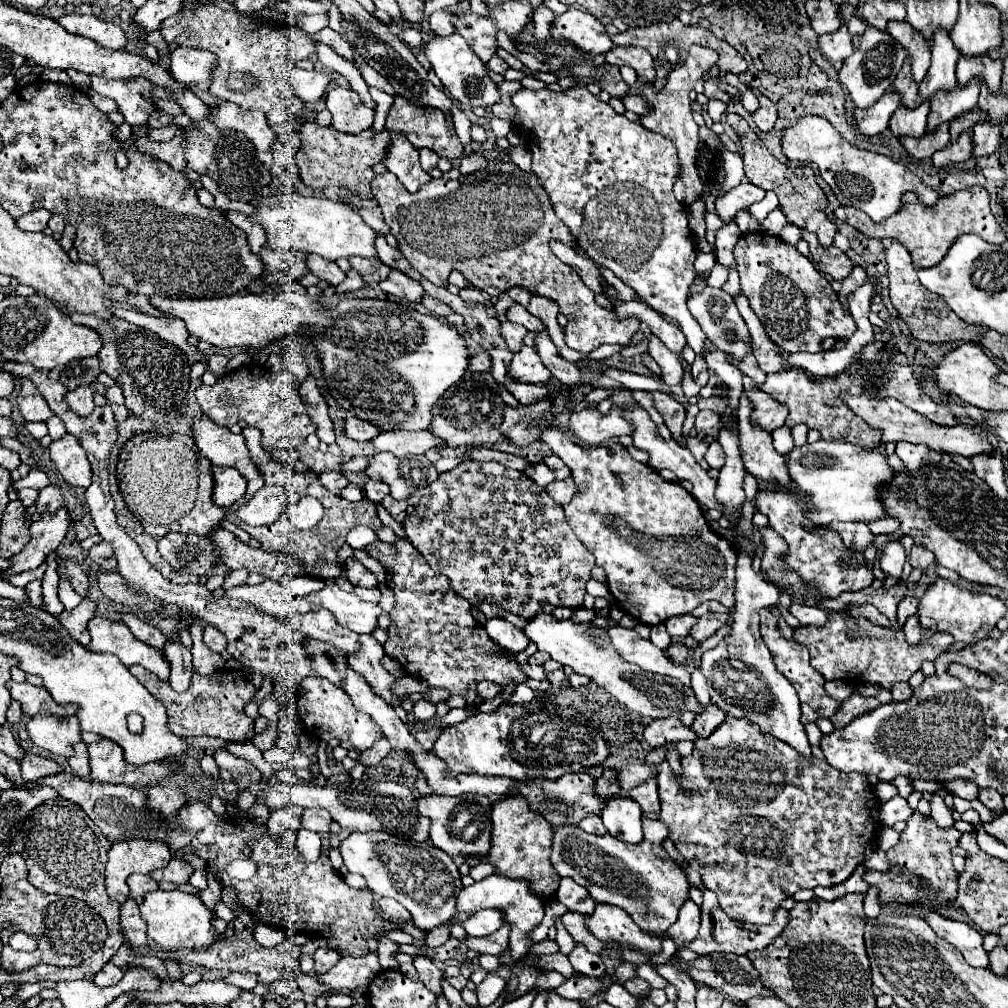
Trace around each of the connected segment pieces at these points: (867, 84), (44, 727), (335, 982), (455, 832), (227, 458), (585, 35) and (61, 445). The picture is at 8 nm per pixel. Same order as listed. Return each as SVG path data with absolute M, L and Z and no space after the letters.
M868 27L864 35L854 37L852 45L854 53L848 59L844 59L838 75L840 83L848 89L854 107L868 109L888 91L890 83L894 81L894 75L898 75L906 59L906 51L902 51L902 47L898 47L898 43L894 43L894 39L890 39L886 31L874 31L874 27Z
M38 715L28 721L26 729L34 745L60 757L74 755L72 745L80 741L80 727L76 715L70 717Z
M370 951L364 957L342 957L326 975L316 975L318 983L328 985L332 989L356 989L368 987L372 979L382 971L378 953Z
M426 795L416 799L420 815L430 817L430 839L436 847L446 851L450 857L468 857L468 855L486 855L492 841L492 801L482 795Z
M194 419L192 437L200 453L212 465L234 467L248 481L248 491L256 493L262 489L264 481L248 455L242 435L234 435L228 427L220 427L210 419Z
M570 9L552 23L552 37L554 39L568 39L586 51L588 55L608 53L612 49L610 35L606 27L590 13L580 9Z
M66 433L62 439L52 441L50 457L56 463L60 475L66 479L68 485L76 487L88 487L92 483L92 471L90 463L86 459L86 451L80 447L78 439L70 433Z

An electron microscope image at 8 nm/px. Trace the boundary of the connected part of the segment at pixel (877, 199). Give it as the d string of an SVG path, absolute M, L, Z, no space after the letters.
M804 115L792 127L782 129L782 151L788 161L800 161L804 165L814 163L842 205L864 211L876 223L898 211L898 205L902 205L900 197L906 191L914 191L924 205L934 205L938 199L938 193L926 187L908 167L892 161L886 155L850 145L826 119L816 115Z

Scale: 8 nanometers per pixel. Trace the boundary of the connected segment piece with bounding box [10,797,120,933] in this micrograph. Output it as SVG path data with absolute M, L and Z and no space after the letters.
M56 797L38 805L34 813L30 813L22 831L12 839L10 851L16 851L26 859L28 881L34 887L86 901L90 907L100 911L108 931L112 933L120 929L120 903L114 903L104 889L104 865L110 847L108 839L78 805Z

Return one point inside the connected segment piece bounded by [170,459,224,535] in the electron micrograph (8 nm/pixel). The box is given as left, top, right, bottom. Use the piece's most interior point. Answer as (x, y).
(203, 518)

